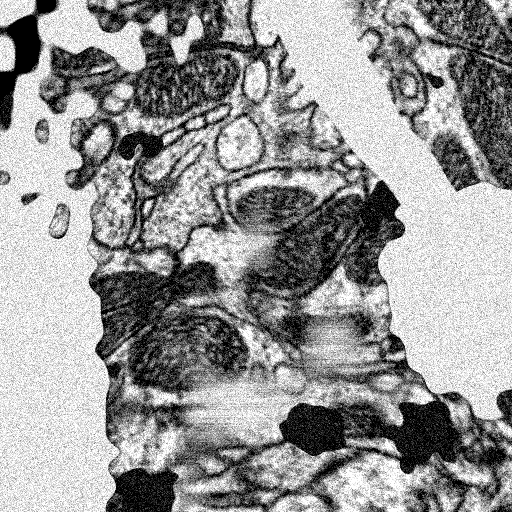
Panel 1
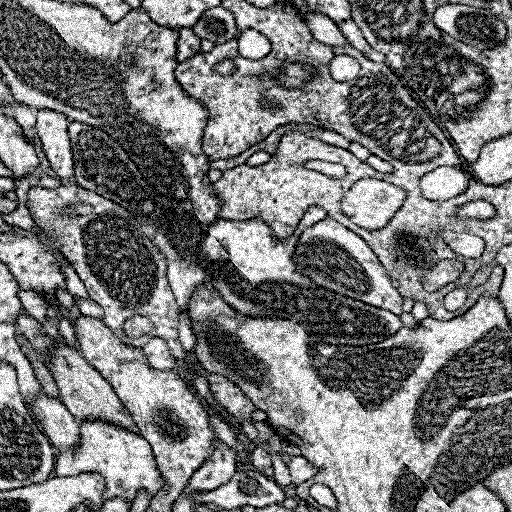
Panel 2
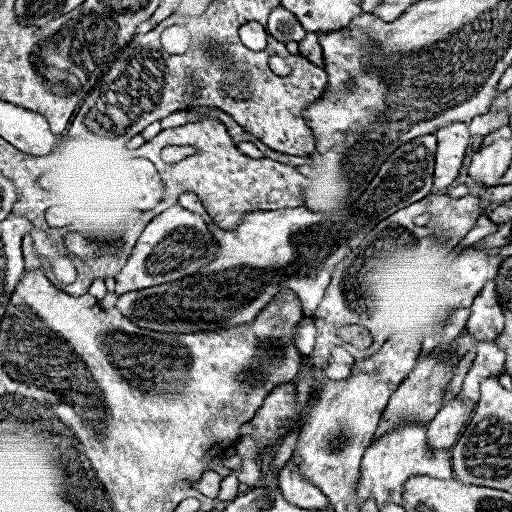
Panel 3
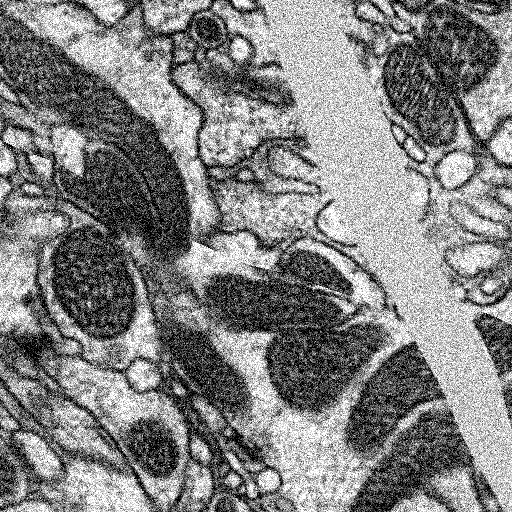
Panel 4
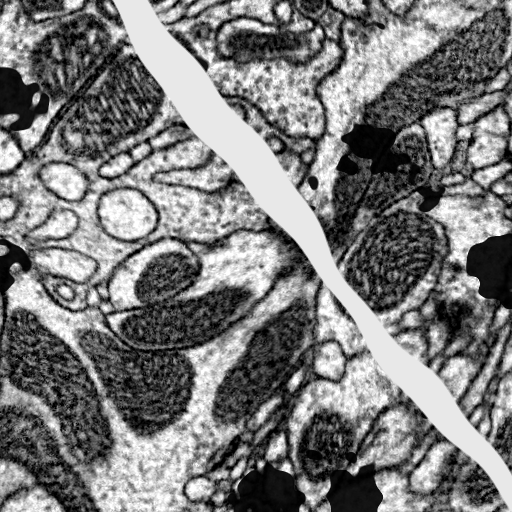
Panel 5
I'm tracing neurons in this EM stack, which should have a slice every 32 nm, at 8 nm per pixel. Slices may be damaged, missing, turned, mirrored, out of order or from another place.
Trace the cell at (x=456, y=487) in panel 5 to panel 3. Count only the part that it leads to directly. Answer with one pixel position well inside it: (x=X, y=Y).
(x=498, y=451)

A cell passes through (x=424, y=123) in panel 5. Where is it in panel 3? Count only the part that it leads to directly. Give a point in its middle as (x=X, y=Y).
(x=454, y=140)

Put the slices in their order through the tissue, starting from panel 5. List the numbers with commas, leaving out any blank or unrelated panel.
5, 4, 1, 2, 3

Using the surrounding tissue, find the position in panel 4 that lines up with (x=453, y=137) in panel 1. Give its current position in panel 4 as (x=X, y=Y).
(x=379, y=340)

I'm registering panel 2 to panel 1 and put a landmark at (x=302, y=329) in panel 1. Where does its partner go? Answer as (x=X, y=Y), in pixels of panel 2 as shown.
(x=216, y=336)

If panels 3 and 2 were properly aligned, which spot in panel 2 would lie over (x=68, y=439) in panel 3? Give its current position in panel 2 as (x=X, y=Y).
(x=459, y=436)

